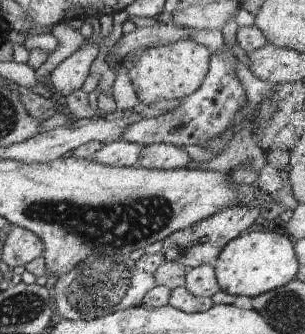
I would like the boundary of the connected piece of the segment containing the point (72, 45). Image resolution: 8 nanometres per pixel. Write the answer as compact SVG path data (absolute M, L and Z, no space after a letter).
M68 22L59 23L58 25L54 25L50 31L52 35L56 35L56 39L58 39L58 47L56 47L56 50L48 56L48 59L44 62L44 65L40 66L40 71L44 71L46 75L40 75L40 81L37 80L37 82L42 83L44 79L47 79L48 75L52 72L53 69L56 68L58 64L60 64L65 58L70 56L72 53L84 43L84 36L78 32L78 30L73 29Z

